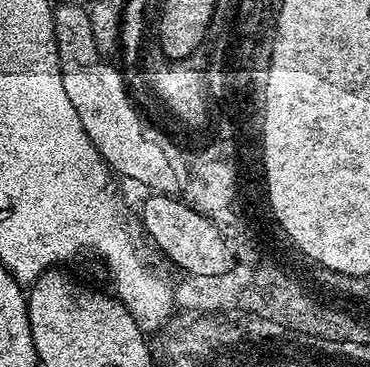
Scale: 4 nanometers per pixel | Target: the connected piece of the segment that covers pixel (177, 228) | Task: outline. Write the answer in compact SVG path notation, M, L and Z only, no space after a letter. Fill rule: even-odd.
M168 193L150 194L150 199L141 207L141 221L150 237L178 268L200 272L222 271L227 262L225 246L222 246L217 231L205 220L180 207L176 197Z

